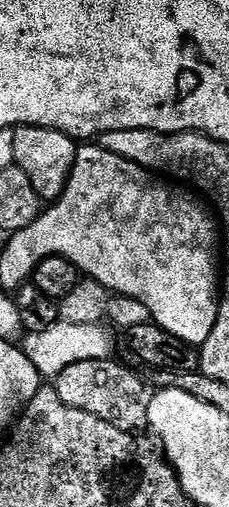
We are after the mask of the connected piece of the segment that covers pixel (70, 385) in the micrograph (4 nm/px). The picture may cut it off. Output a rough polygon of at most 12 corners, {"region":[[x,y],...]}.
{"region":[[116,361],[70,364],[62,404],[122,432],[148,425],[154,390]]}

